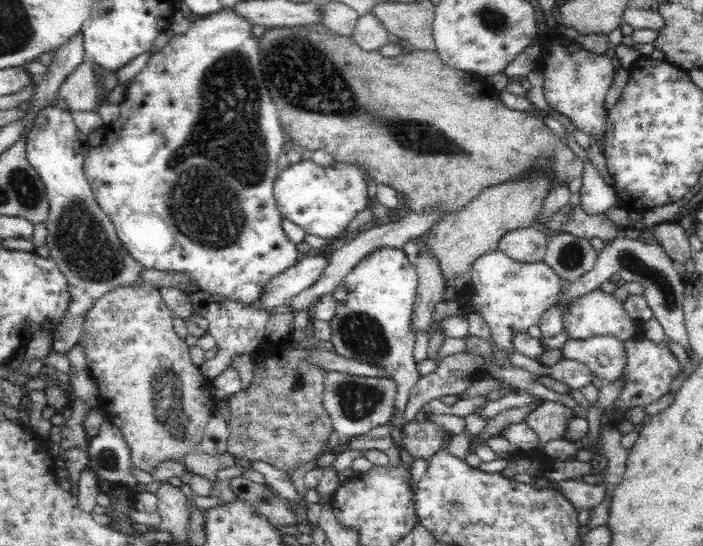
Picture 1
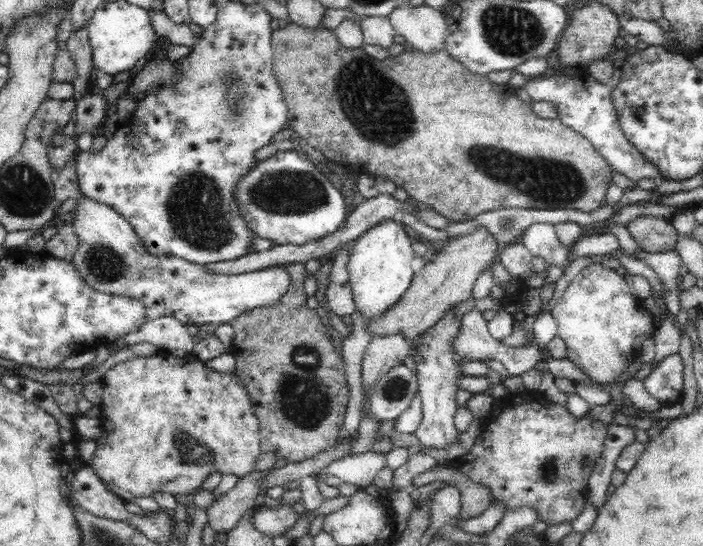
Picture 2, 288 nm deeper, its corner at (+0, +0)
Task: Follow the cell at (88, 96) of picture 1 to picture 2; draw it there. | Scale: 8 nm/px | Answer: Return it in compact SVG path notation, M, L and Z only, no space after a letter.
M86 22L84 26L80 26L78 30L72 32L70 40L68 40L68 52L76 62L76 70L78 70L78 78L72 82L76 86L76 96L84 96L86 88L88 88L88 76L94 70L94 62L92 62L92 44L90 44L90 34L88 34L88 26L90 22Z

